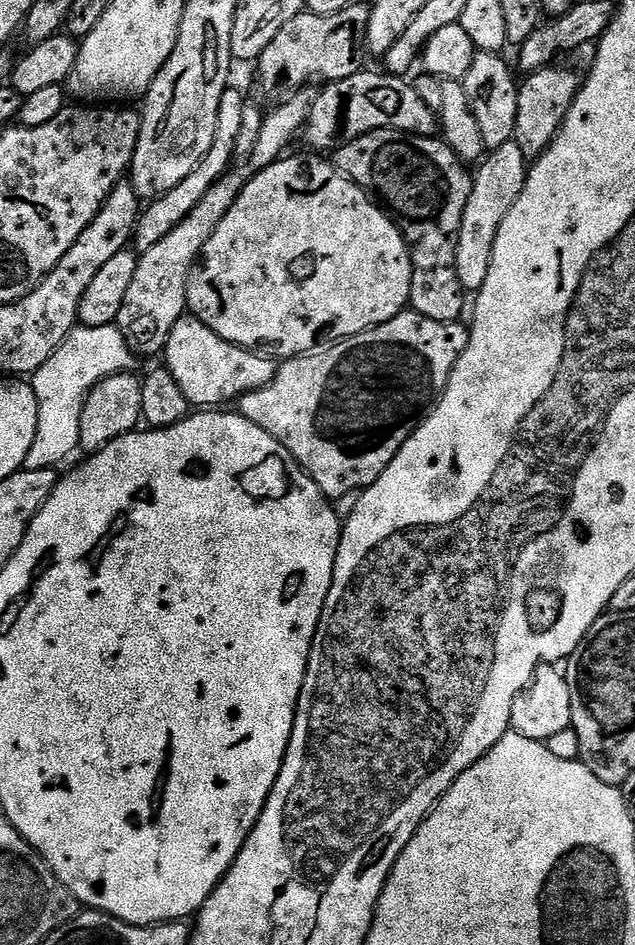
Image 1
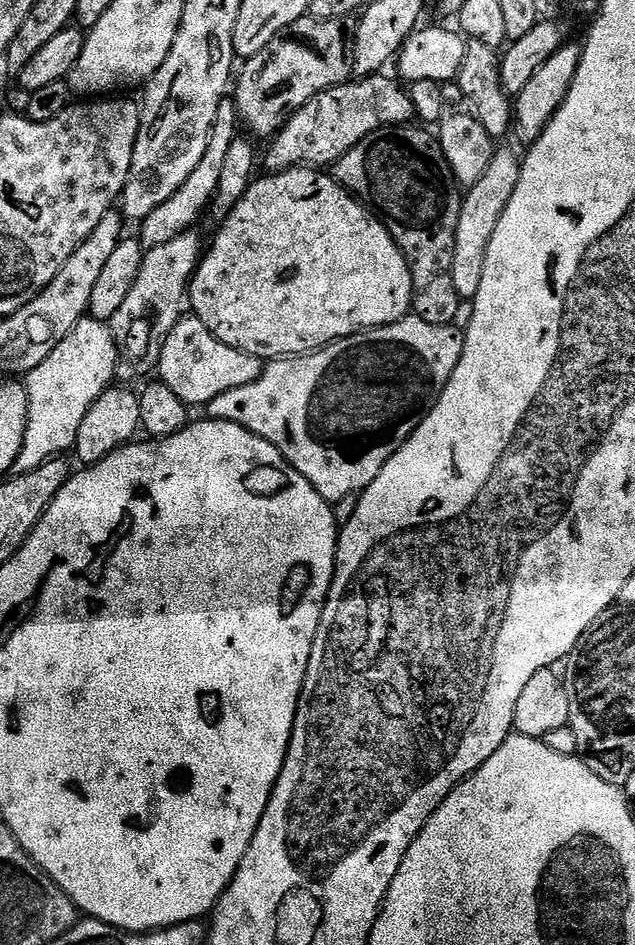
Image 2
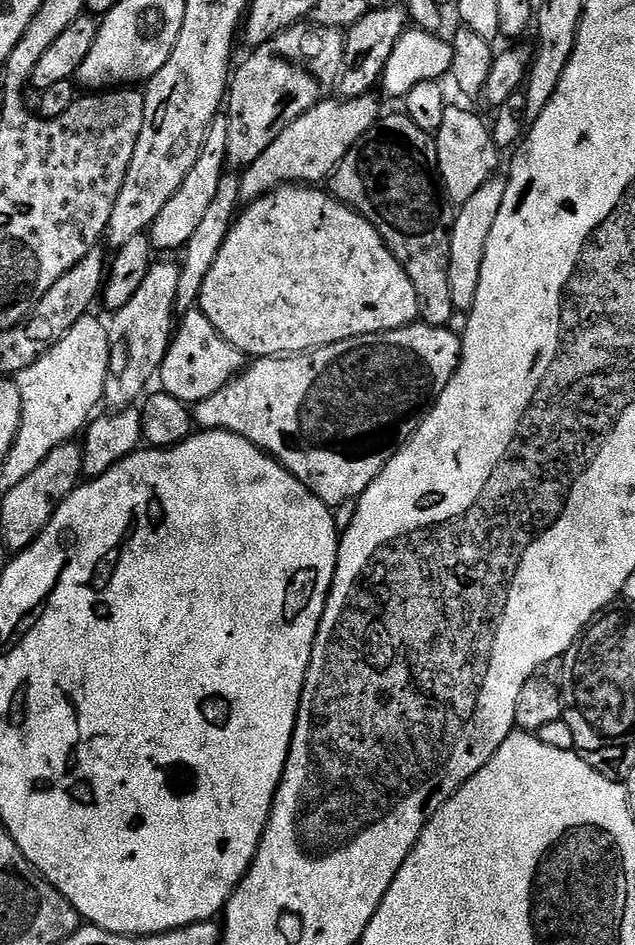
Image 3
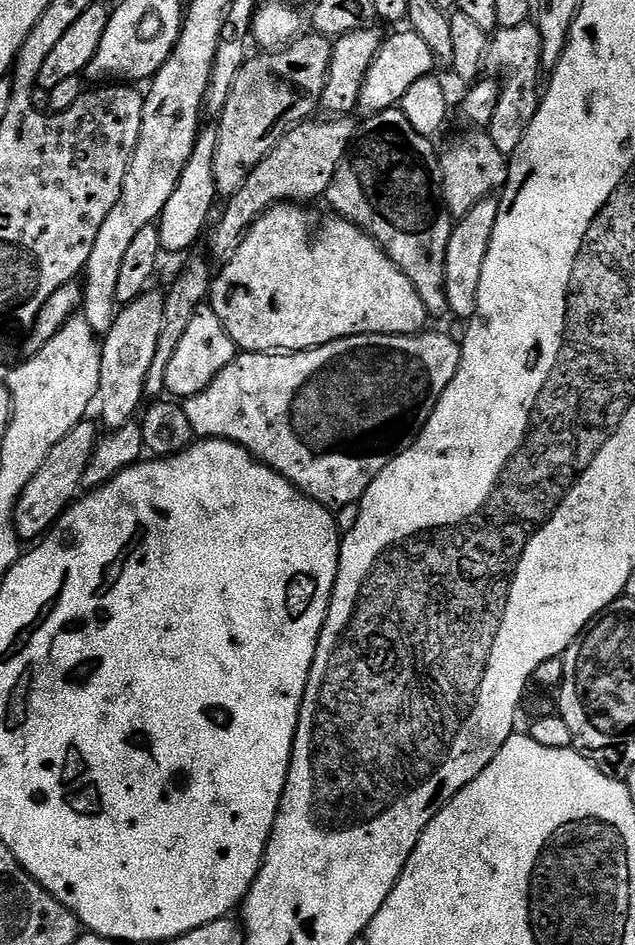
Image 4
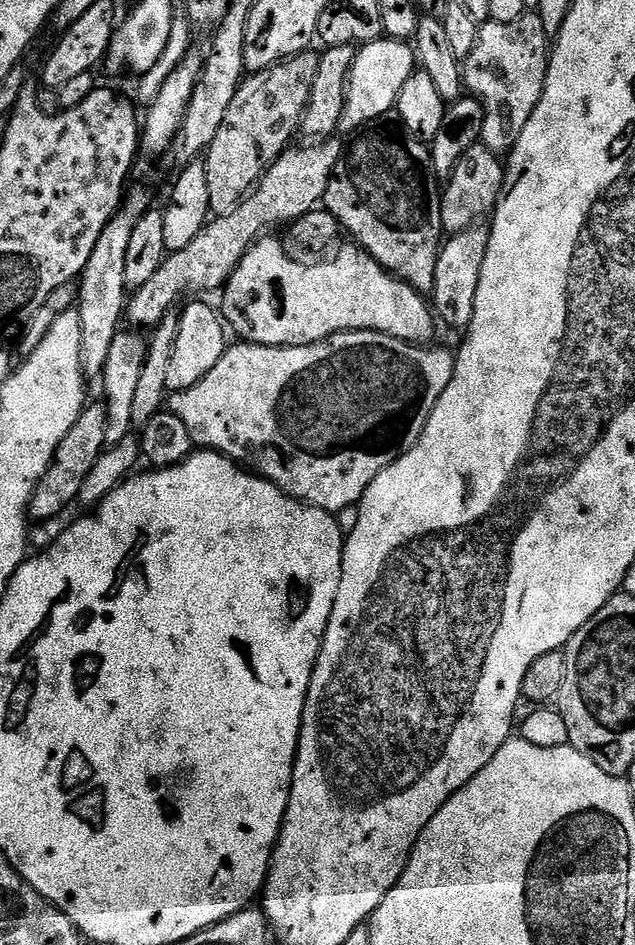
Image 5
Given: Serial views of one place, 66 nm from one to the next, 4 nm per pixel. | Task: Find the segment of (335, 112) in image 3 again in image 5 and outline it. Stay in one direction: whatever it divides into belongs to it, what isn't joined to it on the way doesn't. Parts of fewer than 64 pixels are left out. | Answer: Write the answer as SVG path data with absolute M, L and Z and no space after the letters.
M328 138L323 142L308 142L305 148L296 147L284 149L283 154L264 171L259 184L233 212L209 219L198 238L194 238L186 250L165 255L162 266L158 266L158 274L154 274L146 286L135 289L127 297L127 323L137 324L136 328L140 330L152 330L162 322L168 311L175 309L185 298L204 294L200 292L212 292L215 288L216 291L223 289L230 274L234 274L242 258L257 240L276 230L272 228L279 224L291 225L308 212L317 211L334 174L334 166L340 161L342 144L336 138Z

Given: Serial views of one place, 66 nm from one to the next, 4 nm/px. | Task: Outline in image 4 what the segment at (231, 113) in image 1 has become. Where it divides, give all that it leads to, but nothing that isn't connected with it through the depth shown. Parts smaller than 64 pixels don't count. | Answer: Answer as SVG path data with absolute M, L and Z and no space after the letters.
M201 127L196 138L196 145L190 154L190 162L182 170L182 178L178 178L178 186L174 194L170 194L170 202L162 210L158 227L160 229L160 246L165 253L184 252L196 244L196 239L205 232L213 219L212 207L218 201L216 183L214 182L214 154L218 150L218 134L216 128Z

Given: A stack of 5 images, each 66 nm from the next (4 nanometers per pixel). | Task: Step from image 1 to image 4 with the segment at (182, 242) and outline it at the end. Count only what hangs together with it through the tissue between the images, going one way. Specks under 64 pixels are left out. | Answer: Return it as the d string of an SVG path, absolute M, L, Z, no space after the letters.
M149 290L134 302L125 305L116 315L108 333L101 343L102 364L99 367L99 390L97 405L105 429L115 430L131 423L133 416L141 409L141 400L145 399L145 380L154 361L162 317L164 315L164 297L160 291Z

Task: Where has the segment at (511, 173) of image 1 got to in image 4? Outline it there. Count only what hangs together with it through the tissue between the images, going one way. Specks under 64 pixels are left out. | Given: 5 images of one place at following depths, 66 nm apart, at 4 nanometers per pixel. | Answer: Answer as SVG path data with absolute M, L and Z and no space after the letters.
M489 198L478 202L474 210L455 221L450 242L446 246L446 302L448 311L455 319L471 321L478 306L478 282L482 282L482 266L486 263L486 254L490 250L490 238L494 234L494 222L498 222L499 199Z

